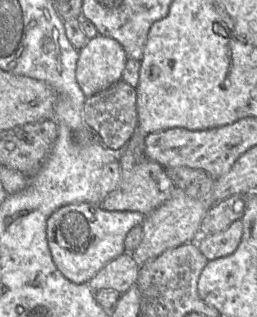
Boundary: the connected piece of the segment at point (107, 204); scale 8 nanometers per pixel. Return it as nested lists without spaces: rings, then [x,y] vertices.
[[[137,125],[130,140],[124,146],[123,154],[119,159],[121,169],[119,184],[101,202],[100,207],[102,209],[107,211],[134,211],[148,215],[171,196],[175,185],[165,173],[165,168],[145,155],[146,135],[148,134],[142,133]]]

